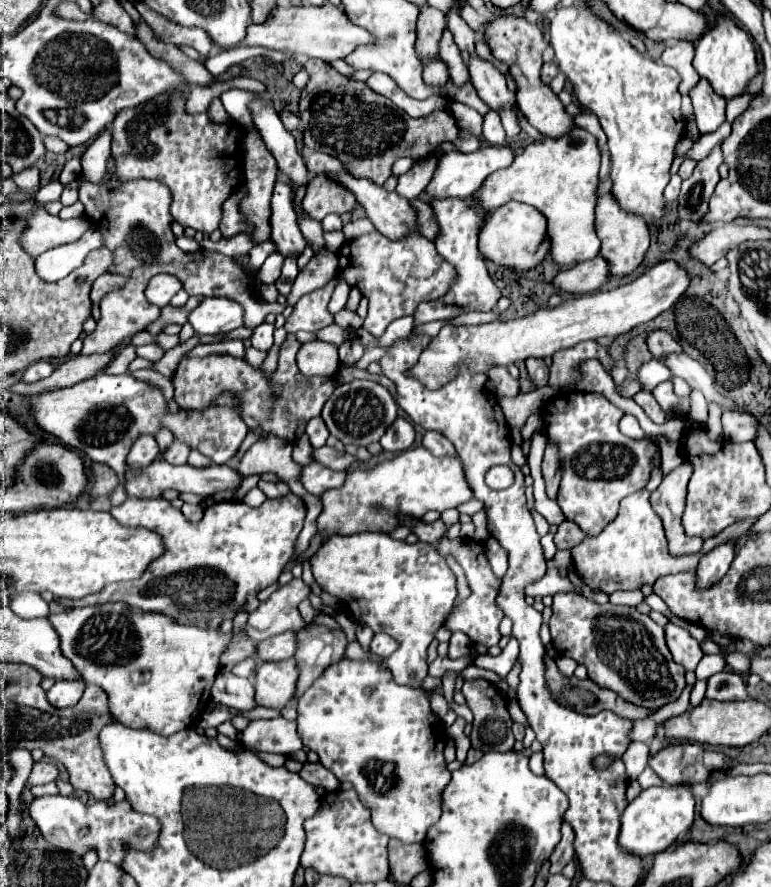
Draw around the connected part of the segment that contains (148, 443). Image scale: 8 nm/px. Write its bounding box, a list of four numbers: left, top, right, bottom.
[128,435,160,467]

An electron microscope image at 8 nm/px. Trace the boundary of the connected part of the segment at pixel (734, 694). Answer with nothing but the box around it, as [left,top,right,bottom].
[706,671,754,701]

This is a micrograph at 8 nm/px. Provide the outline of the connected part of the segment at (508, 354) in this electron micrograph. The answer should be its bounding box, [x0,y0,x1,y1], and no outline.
[406,261,688,389]

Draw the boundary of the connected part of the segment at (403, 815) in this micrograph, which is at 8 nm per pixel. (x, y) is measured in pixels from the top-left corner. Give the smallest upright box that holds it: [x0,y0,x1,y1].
[298,659,450,843]

